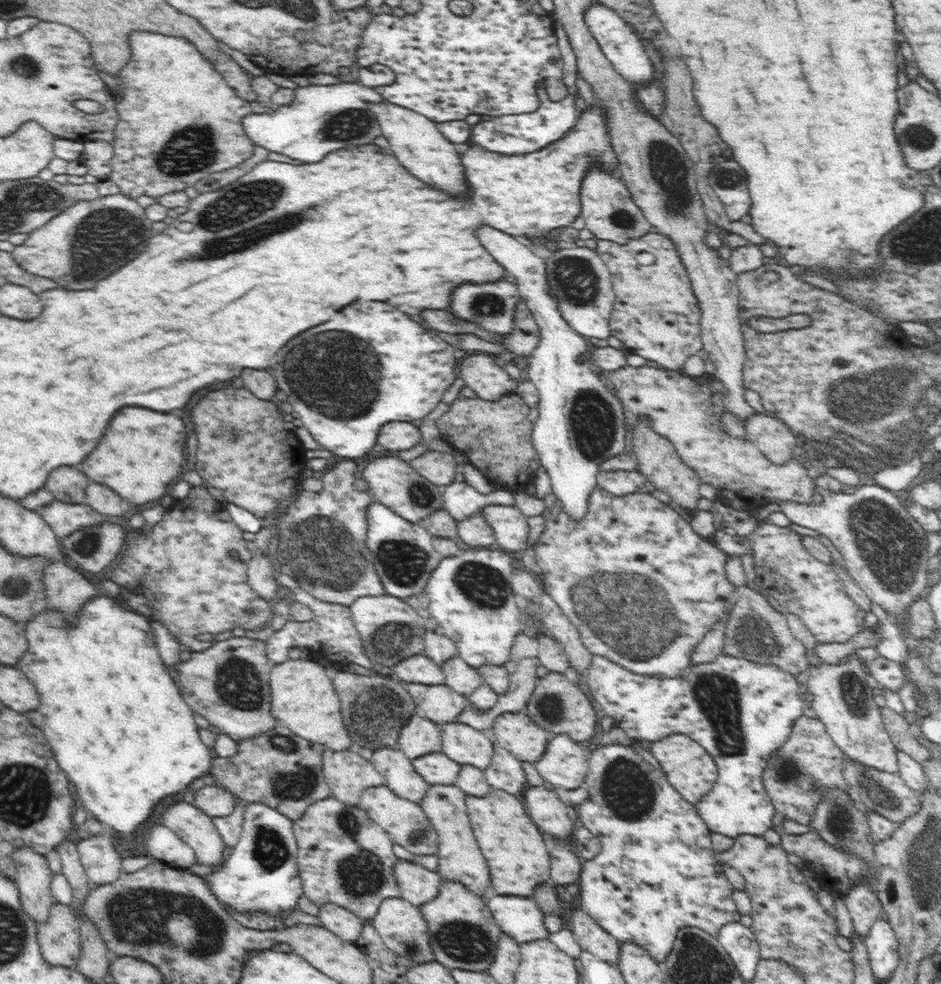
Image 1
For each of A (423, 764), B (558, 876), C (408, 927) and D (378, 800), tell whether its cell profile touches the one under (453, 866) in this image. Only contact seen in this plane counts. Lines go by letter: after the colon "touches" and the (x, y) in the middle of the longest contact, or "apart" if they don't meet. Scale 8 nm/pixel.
A: touches (442, 784)
B: apart
C: apart
D: touches (431, 826)

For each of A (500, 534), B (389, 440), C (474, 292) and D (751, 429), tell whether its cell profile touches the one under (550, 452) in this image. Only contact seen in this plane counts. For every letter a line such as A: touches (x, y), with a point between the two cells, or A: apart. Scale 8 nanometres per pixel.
A: apart
B: apart
C: touches (517, 291)
D: apart

